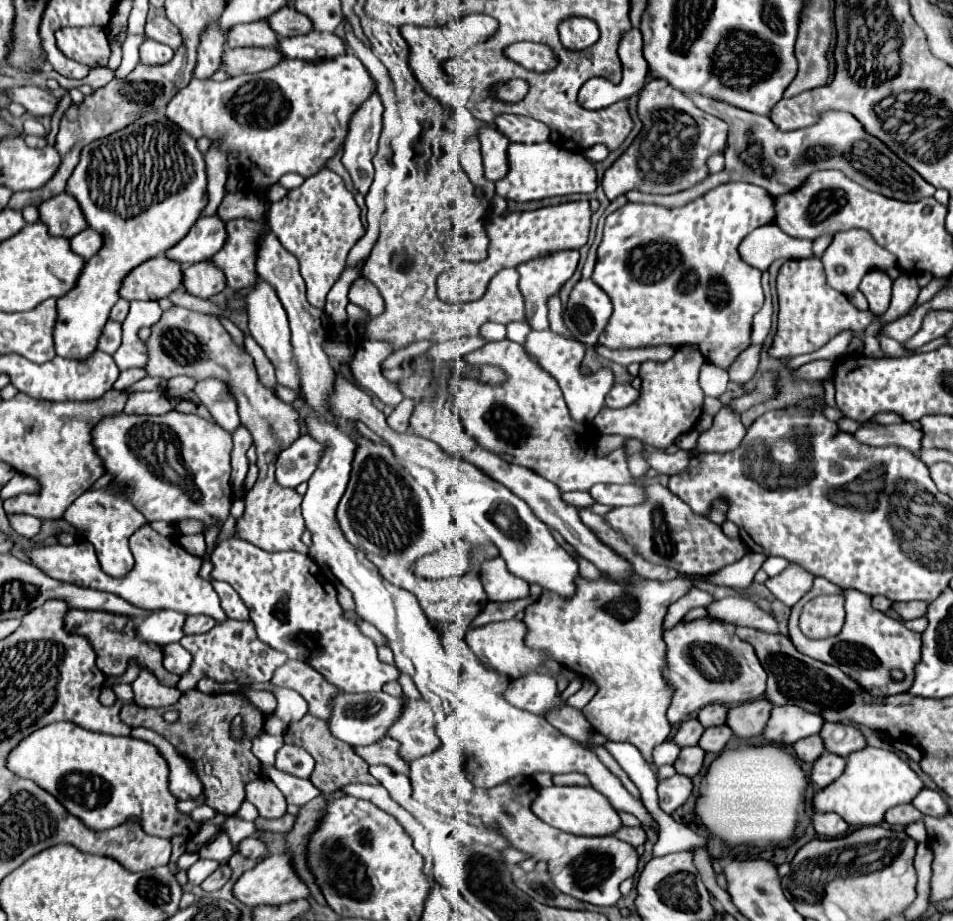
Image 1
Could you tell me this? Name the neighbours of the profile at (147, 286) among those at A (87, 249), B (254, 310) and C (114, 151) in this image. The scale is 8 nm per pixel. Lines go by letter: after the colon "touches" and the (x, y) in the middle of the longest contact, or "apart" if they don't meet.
A: apart
B: apart
C: touches (134, 268)

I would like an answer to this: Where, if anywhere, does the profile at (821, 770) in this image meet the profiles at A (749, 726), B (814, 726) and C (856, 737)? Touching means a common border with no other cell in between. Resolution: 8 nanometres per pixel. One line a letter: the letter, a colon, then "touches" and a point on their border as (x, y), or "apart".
A: apart
B: apart
C: touches (835, 754)

